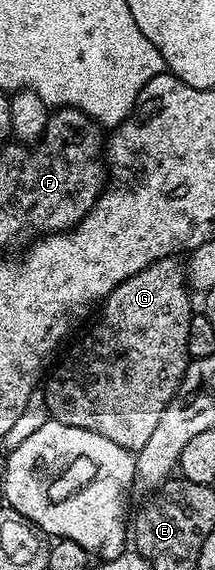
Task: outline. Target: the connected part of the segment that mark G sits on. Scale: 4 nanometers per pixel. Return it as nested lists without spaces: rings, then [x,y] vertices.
[[[174,257],[157,260],[113,288],[91,331],[52,372],[47,387],[46,382],[42,387],[48,415],[54,421],[89,428],[132,452],[153,436],[161,412],[179,390],[189,361],[193,294],[184,267],[175,262]]]

